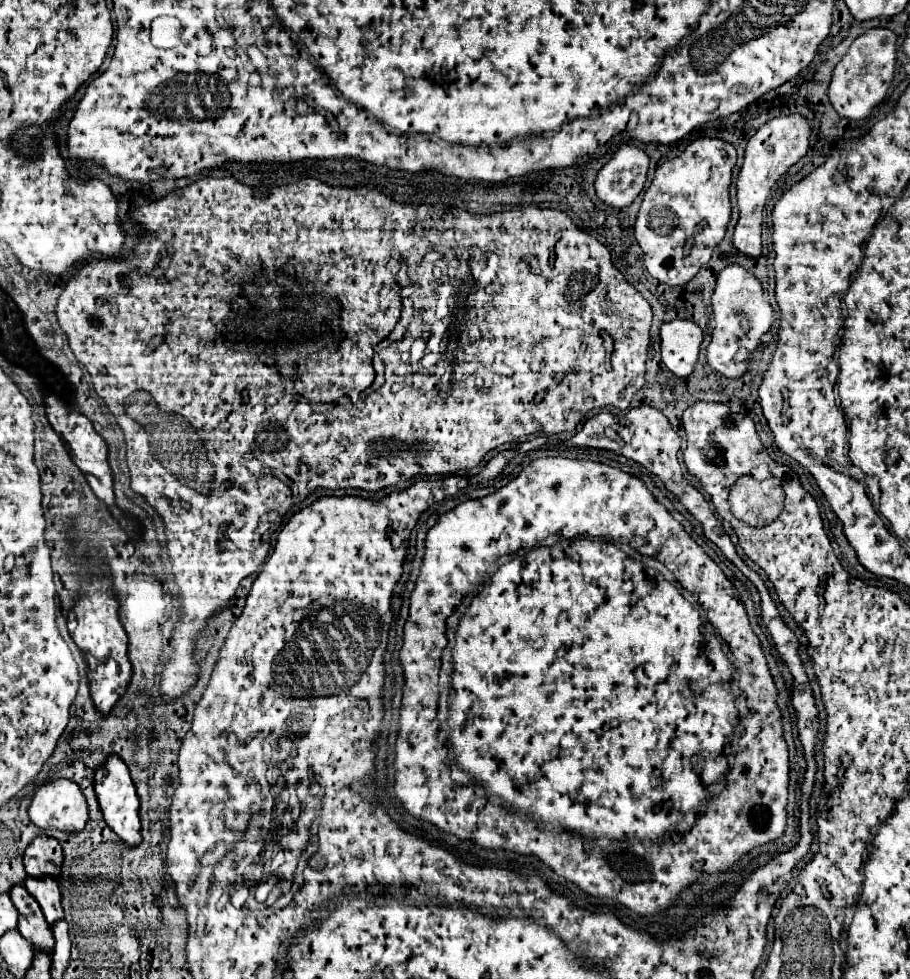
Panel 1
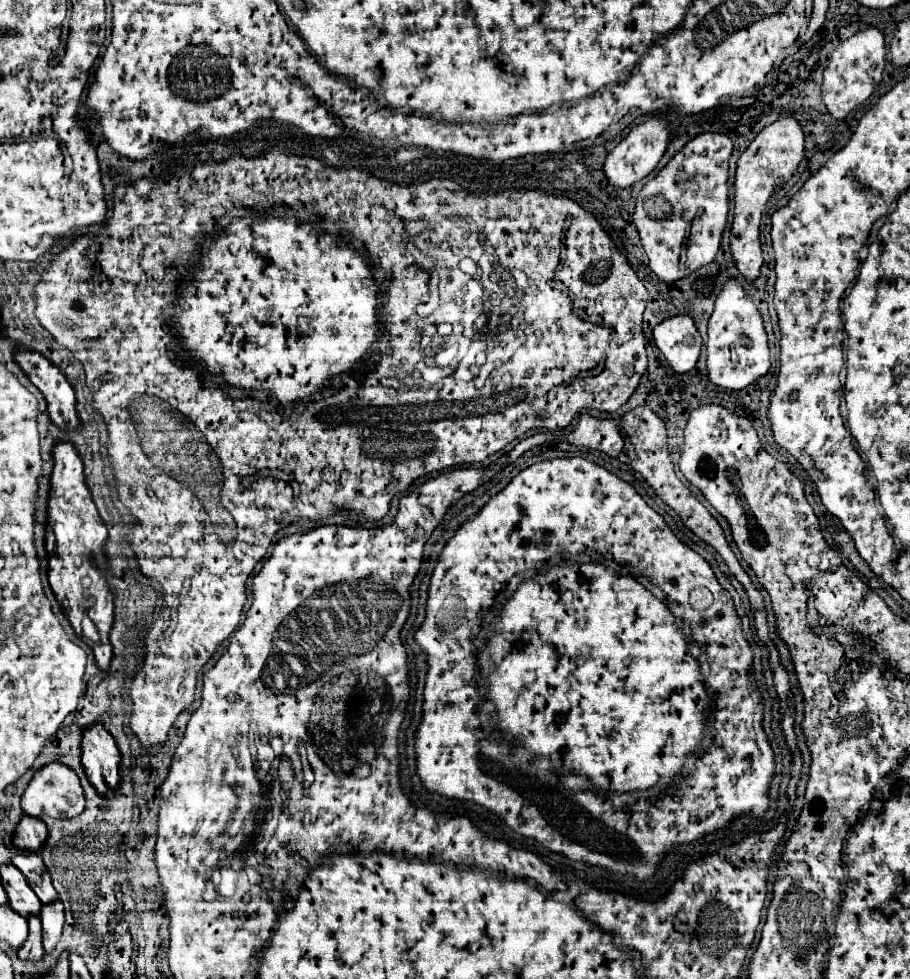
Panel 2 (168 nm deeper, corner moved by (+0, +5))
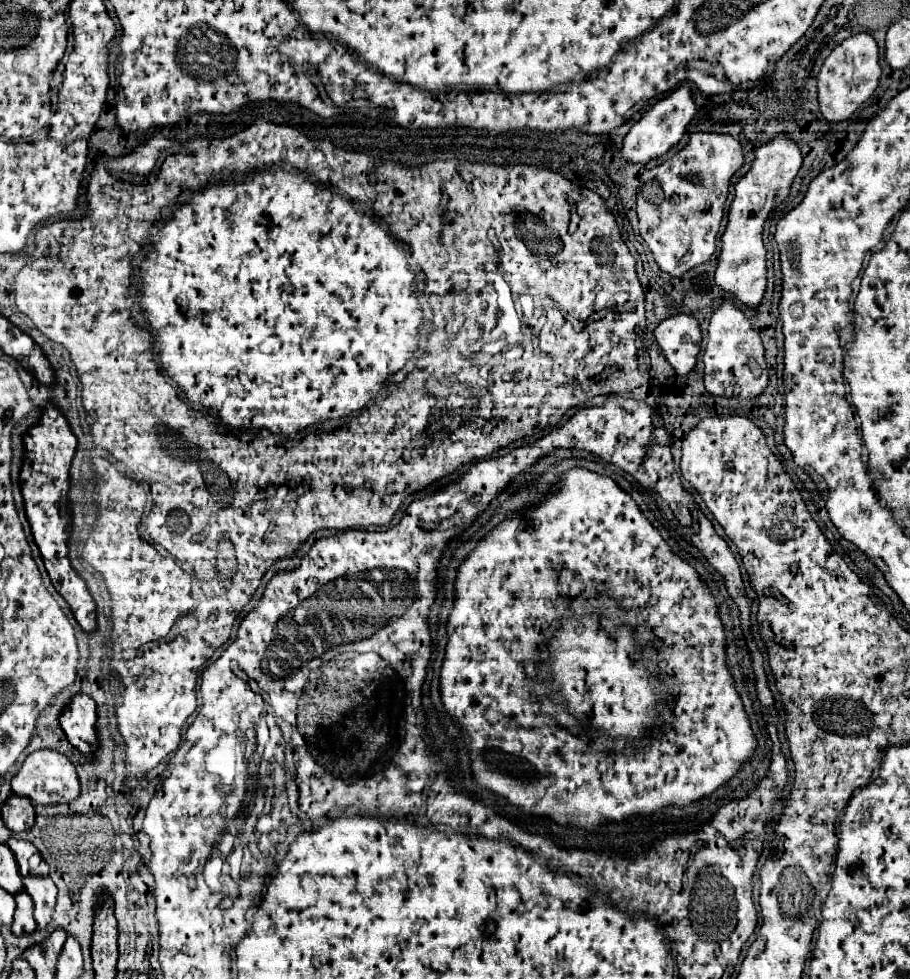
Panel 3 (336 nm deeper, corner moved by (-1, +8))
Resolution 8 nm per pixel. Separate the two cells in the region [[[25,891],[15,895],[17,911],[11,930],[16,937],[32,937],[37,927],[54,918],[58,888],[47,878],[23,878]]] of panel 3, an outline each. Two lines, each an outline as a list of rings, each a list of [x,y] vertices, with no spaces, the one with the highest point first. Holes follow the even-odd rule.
[[[50,877],[47,878],[23,878],[25,891],[32,898],[34,902],[35,921],[40,925],[45,925],[51,922],[54,918],[58,888],[51,881]]]
[[[27,891],[15,895],[17,911],[15,911],[15,917],[11,930],[16,937],[32,937],[32,934],[36,932],[39,923],[35,921],[34,917],[34,902],[32,898],[27,894]]]

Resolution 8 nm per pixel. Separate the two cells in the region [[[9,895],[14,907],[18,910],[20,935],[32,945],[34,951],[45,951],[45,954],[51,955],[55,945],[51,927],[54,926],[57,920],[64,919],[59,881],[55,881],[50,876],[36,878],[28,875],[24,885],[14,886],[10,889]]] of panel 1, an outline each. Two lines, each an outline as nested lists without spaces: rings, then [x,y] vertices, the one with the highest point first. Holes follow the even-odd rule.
[[[28,875],[23,886],[38,902],[48,926],[52,927],[57,920],[64,919],[59,881],[50,876],[36,878]]]
[[[23,885],[14,886],[10,889],[9,895],[14,907],[18,910],[20,935],[32,945],[34,951],[45,951],[45,954],[51,955],[55,939],[38,902]]]

